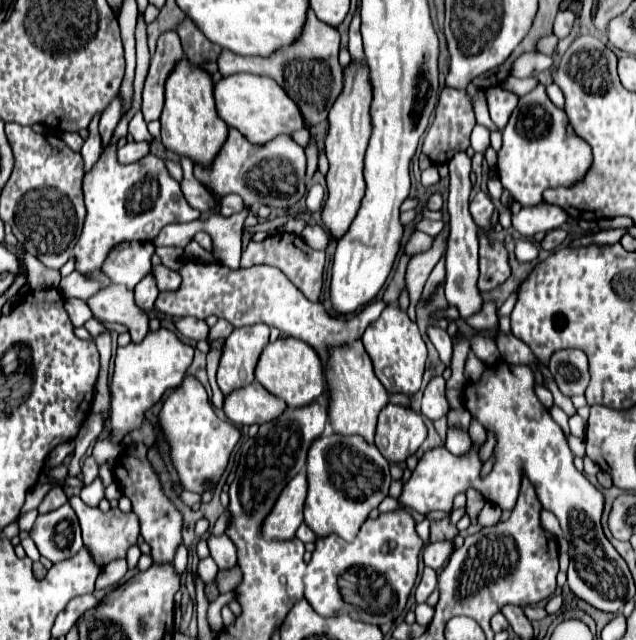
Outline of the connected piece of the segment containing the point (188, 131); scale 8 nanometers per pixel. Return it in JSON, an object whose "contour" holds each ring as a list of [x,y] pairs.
{"contour":[[[185,59],[167,79],[165,107],[159,121],[161,121],[161,143],[169,151],[177,153],[179,157],[189,157],[193,165],[201,167],[211,167],[213,159],[217,157],[229,135],[229,127],[223,123],[223,119],[215,115],[211,77],[203,69],[187,63]]]}

